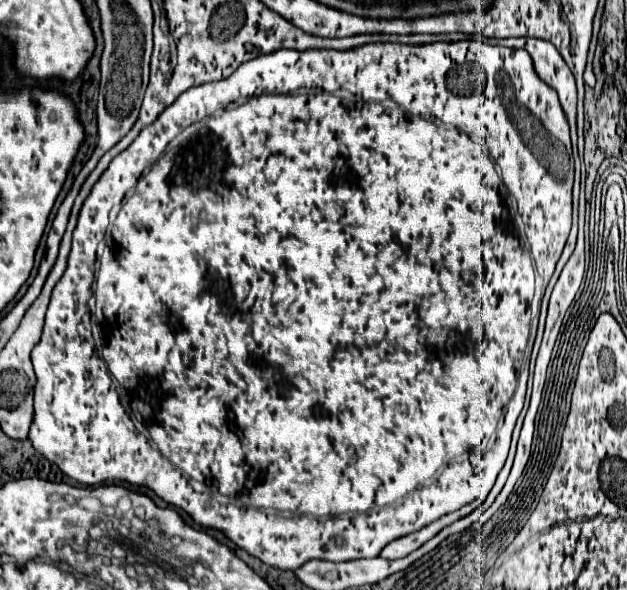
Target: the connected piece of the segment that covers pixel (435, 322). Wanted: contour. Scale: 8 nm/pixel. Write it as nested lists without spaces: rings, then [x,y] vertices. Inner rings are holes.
[[[458,41],[458,43],[430,43],[430,45],[402,45],[402,43],[370,43],[370,45],[360,45],[360,47],[356,47],[356,49],[348,49],[348,51],[332,51],[332,49],[308,49],[308,51],[294,51],[294,49],[280,49],[280,51],[276,51],[276,53],[272,53],[272,55],[266,55],[266,57],[258,57],[258,59],[256,59],[256,61],[248,61],[248,63],[244,63],[244,65],[240,65],[240,69],[236,69],[236,73],[232,73],[232,77],[228,77],[228,79],[224,79],[224,81],[216,81],[216,82],[210,82],[210,83],[205,83],[205,84],[202,84],[202,85],[200,85],[200,87],[194,87],[194,89],[188,89],[188,91],[186,91],[186,93],[182,93],[182,95],[180,95],[180,97],[178,97],[178,99],[176,99],[176,101],[174,101],[174,103],[172,103],[172,105],[170,105],[170,107],[168,107],[168,109],[166,109],[166,111],[164,111],[164,113],[162,113],[162,115],[160,115],[160,117],[158,117],[158,119],[156,119],[156,121],[154,121],[154,123],[152,123],[152,125],[150,125],[150,127],[144,127],[144,129],[142,129],[142,131],[140,131],[140,135],[138,135],[138,137],[136,137],[136,139],[134,139],[134,143],[132,143],[132,145],[130,145],[130,147],[128,147],[128,149],[126,149],[126,151],[122,151],[122,153],[120,153],[120,155],[118,155],[118,157],[116,157],[116,159],[114,159],[114,161],[112,161],[112,163],[110,163],[110,167],[108,167],[108,169],[106,169],[106,171],[104,171],[104,173],[102,173],[102,177],[100,177],[100,181],[98,181],[98,183],[96,183],[96,185],[94,185],[94,187],[92,187],[92,193],[90,193],[90,195],[88,195],[88,199],[86,199],[86,201],[84,201],[84,205],[82,205],[82,211],[80,211],[80,217],[78,217],[78,225],[76,225],[76,229],[74,229],[74,237],[72,237],[72,251],[70,251],[70,257],[68,257],[68,269],[66,269],[66,273],[64,273],[64,277],[62,277],[62,279],[60,279],[60,281],[58,281],[58,285],[56,285],[56,287],[54,287],[54,291],[52,291],[52,297],[50,297],[50,305],[48,305],[48,313],[46,313],[46,325],[44,325],[44,333],[42,333],[42,339],[40,339],[40,343],[38,343],[38,345],[36,345],[36,349],[34,349],[34,351],[32,351],[32,363],[34,363],[34,371],[36,371],[36,377],[38,377],[38,383],[36,383],[36,389],[34,389],[34,409],[36,409],[36,413],[34,413],[34,423],[32,423],[32,427],[30,427],[30,435],[28,435],[28,437],[30,437],[30,439],[32,439],[32,445],[34,445],[34,449],[36,449],[36,451],[38,451],[38,453],[42,453],[42,455],[44,455],[44,457],[46,457],[46,459],[48,459],[48,461],[50,461],[50,463],[54,463],[54,465],[58,465],[58,467],[60,467],[60,471],[62,471],[62,473],[64,473],[64,475],[68,475],[68,477],[72,477],[72,479],[76,479],[76,481],[80,481],[80,483],[84,483],[84,485],[96,485],[96,483],[102,483],[102,481],[126,481],[126,483],[130,483],[130,485],[134,485],[134,487],[148,487],[148,489],[150,489],[150,491],[154,491],[154,493],[156,493],[156,495],[158,495],[158,497],[160,497],[160,499],[162,499],[162,501],[166,501],[166,503],[170,503],[170,505],[174,505],[174,507],[180,507],[180,509],[184,509],[184,511],[186,511],[186,513],[188,513],[188,515],[190,515],[190,517],[192,517],[192,519],[194,519],[194,521],[196,521],[196,523],[198,523],[198,525],[202,525],[202,527],[212,527],[212,529],[218,529],[218,531],[222,531],[222,533],[224,533],[224,535],[226,535],[226,537],[228,537],[228,539],[230,539],[230,541],[234,541],[234,543],[236,543],[236,545],[238,545],[238,547],[240,547],[240,549],[244,549],[244,551],[248,551],[248,553],[250,553],[250,555],[254,555],[254,557],[258,557],[258,559],[260,559],[260,561],[262,561],[262,563],[266,563],[266,565],[270,565],[270,567],[276,567],[276,569],[292,569],[292,571],[294,571],[294,569],[298,569],[298,567],[300,567],[300,565],[304,565],[304,563],[306,563],[306,561],[310,561],[310,559],[326,559],[326,561],[350,561],[350,559],[362,559],[362,557],[376,557],[376,555],[380,555],[380,551],[382,551],[382,549],[384,549],[384,547],[386,547],[386,545],[388,545],[388,543],[390,543],[390,541],[394,541],[394,539],[398,539],[398,537],[404,537],[404,535],[408,535],[408,533],[414,533],[414,531],[418,531],[418,529],[422,529],[422,527],[426,527],[426,525],[430,525],[430,523],[432,523],[432,521],[436,521],[436,519],[440,519],[440,517],[442,517],[442,515],[446,515],[446,513],[450,513],[450,511],[456,511],[456,509],[460,509],[460,507],[462,507],[462,505],[466,505],[466,503],[470,503],[470,501],[474,501],[474,499],[486,499],[486,497],[488,497],[488,493],[490,493],[490,489],[492,489],[492,485],[494,485],[494,481],[496,481],[496,477],[498,477],[498,473],[500,473],[500,469],[502,469],[502,467],[504,467],[504,461],[506,461],[506,455],[508,455],[508,447],[510,447],[510,435],[512,435],[512,433],[513,433],[513,430],[514,430],[514,427],[515,427],[515,424],[516,424],[516,421],[517,421],[517,418],[518,418],[518,416],[519,416],[519,415],[520,415],[520,413],[521,413],[521,410],[522,410],[522,408],[523,408],[523,405],[524,405],[524,401],[525,401],[525,395],[526,395],[526,390],[527,390],[527,381],[528,381],[528,377],[529,377],[529,370],[528,370],[528,369],[529,369],[529,361],[530,361],[530,355],[531,355],[531,351],[532,351],[532,348],[533,348],[533,344],[534,344],[534,341],[535,341],[535,338],[536,338],[536,333],[537,333],[537,327],[538,327],[538,321],[539,321],[539,315],[540,315],[540,306],[541,306],[541,304],[540,304],[540,303],[541,303],[541,301],[542,301],[542,297],[544,297],[544,293],[545,293],[545,291],[546,291],[546,285],[548,285],[548,281],[550,281],[550,277],[552,277],[552,273],[554,273],[554,267],[556,267],[556,263],[558,263],[558,259],[560,259],[560,255],[562,255],[562,249],[564,249],[564,245],[566,245],[566,239],[568,239],[568,233],[570,233],[570,229],[571,229],[571,225],[572,225],[572,188],[573,188],[573,183],[574,183],[574,162],[573,162],[573,158],[572,158],[572,147],[571,147],[571,139],[570,139],[570,127],[568,127],[568,119],[566,119],[566,117],[564,117],[564,113],[562,113],[562,105],[560,105],[560,101],[558,101],[558,95],[556,95],[556,91],[554,91],[554,89],[552,89],[552,87],[550,87],[550,85],[546,85],[546,83],[544,83],[544,81],[542,81],[542,79],[540,79],[540,77],[538,77],[538,73],[536,73],[536,71],[534,71],[534,63],[532,63],[532,57],[530,57],[530,55],[528,55],[528,53],[526,53],[526,51],[524,51],[524,49],[508,49],[508,47],[492,47],[492,45],[488,45],[488,43],[482,43],[482,41]],[[482,75],[484,75],[484,79],[486,79],[486,86],[485,86],[485,88],[484,88],[484,91],[483,91],[483,93],[482,93],[482,97],[474,97],[474,85],[476,85],[476,79],[482,79]],[[506,77],[508,77],[508,79],[510,79],[510,81],[513,81],[513,87],[514,87],[514,95],[515,95],[515,99],[516,99],[516,101],[512,101],[512,99],[514,99],[514,97],[512,97],[512,89],[499,89],[499,88],[498,88],[498,84],[497,84],[497,81],[496,81],[496,79],[506,79]],[[526,109],[527,109],[527,110],[528,110],[528,111],[530,111],[530,113],[531,113],[531,114],[532,114],[532,115],[533,115],[533,116],[534,116],[534,117],[536,117],[536,118],[538,118],[538,121],[536,121],[536,119],[534,119],[534,121],[532,121],[532,123],[530,123],[530,113],[528,113],[528,111],[526,111]],[[117,213],[118,213],[118,217],[116,217],[116,219],[114,219],[114,227],[112,227],[112,247],[110,247],[110,257],[102,257],[102,261],[100,261],[100,263],[106,263],[106,269],[100,269],[100,279],[98,279],[98,291],[112,291],[112,305],[110,305],[110,299],[102,299],[102,293],[100,293],[100,297],[98,297],[98,323],[104,323],[104,325],[98,325],[98,327],[100,327],[100,329],[104,329],[104,331],[100,331],[100,333],[102,333],[102,335],[104,335],[104,339],[102,339],[102,349],[104,349],[104,355],[102,355],[102,357],[104,357],[104,361],[106,361],[106,365],[108,365],[108,367],[106,367],[106,365],[104,365],[104,369],[98,369],[98,367],[100,367],[100,365],[98,365],[98,363],[102,363],[102,359],[100,359],[100,357],[98,357],[98,355],[97,355],[97,353],[96,353],[96,347],[94,347],[94,339],[92,339],[92,329],[90,329],[90,309],[88,309],[88,299],[90,299],[90,298],[91,298],[91,297],[92,297],[92,296],[93,296],[93,288],[92,288],[92,287],[93,287],[93,285],[94,285],[94,279],[95,279],[95,273],[94,273],[94,266],[95,266],[95,262],[96,262],[96,259],[97,259],[97,257],[96,257],[96,254],[97,254],[97,248],[98,248],[98,243],[100,243],[100,242],[101,242],[101,241],[102,241],[102,240],[103,240],[103,238],[104,238],[104,233],[106,233],[106,229],[108,229],[108,228],[109,228],[109,226],[110,226],[110,224],[111,224],[111,222],[112,222],[112,220],[111,220],[111,215],[117,215]],[[114,379],[116,379],[116,381],[118,381],[118,385],[120,385],[120,389],[122,389],[122,391],[124,391],[124,393],[126,393],[126,395],[128,395],[128,397],[130,397],[130,401],[132,401],[132,405],[130,405],[130,407],[132,407],[132,413],[134,413],[134,417],[132,417],[132,415],[128,415],[128,413],[126,413],[126,409],[124,409],[124,407],[122,407],[122,403],[120,403],[120,397],[118,397],[118,393],[116,393],[116,381],[114,381]],[[88,417],[92,417],[92,419],[94,419],[94,421],[92,421],[92,423],[90,423],[90,421],[88,421]],[[190,479],[192,479],[192,481],[198,481],[198,483],[202,483],[202,485],[206,485],[206,491],[196,491],[196,489],[194,489],[194,487],[192,487],[192,483],[190,483]]]

